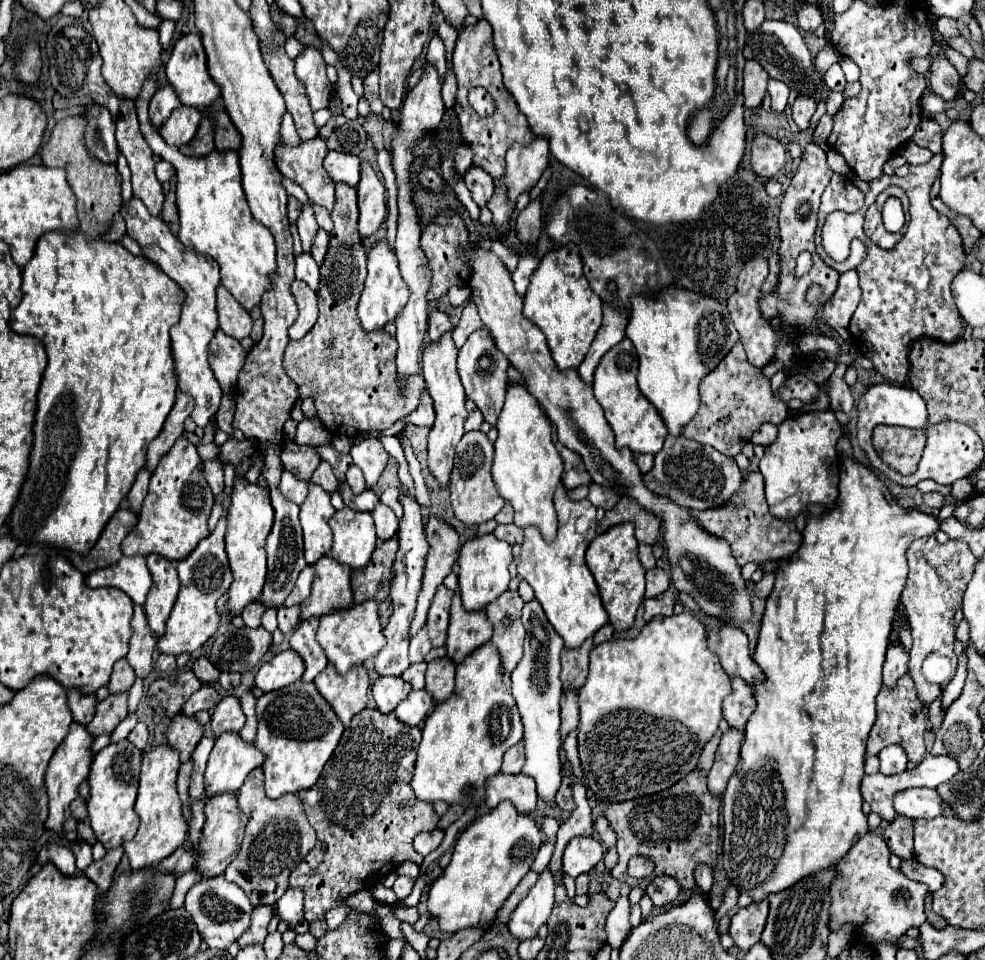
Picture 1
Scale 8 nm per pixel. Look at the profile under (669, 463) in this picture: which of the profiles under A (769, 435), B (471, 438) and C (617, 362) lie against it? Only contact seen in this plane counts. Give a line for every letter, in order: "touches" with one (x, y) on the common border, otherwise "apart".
A: apart
B: apart
C: touches (662, 446)

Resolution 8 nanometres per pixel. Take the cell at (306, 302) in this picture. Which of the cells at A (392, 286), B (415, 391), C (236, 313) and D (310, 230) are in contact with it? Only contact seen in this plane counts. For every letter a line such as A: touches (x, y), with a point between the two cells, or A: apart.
A: apart
B: touches (314, 323)
C: apart
D: apart

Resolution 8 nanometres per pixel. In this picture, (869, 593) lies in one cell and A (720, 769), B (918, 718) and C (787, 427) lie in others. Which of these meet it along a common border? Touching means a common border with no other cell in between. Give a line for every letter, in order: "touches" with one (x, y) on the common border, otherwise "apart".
A: touches (737, 765)
B: touches (874, 721)
C: touches (839, 480)

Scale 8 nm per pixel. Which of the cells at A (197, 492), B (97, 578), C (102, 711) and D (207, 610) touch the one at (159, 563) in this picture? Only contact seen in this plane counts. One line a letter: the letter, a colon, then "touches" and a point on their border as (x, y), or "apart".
A: touches (162, 556)
B: touches (151, 577)
C: apart
D: touches (174, 601)

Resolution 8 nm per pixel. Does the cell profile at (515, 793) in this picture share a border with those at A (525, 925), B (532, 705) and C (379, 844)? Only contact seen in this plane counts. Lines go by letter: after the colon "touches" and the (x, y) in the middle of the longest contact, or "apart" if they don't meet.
A: apart
B: touches (534, 782)
C: apart

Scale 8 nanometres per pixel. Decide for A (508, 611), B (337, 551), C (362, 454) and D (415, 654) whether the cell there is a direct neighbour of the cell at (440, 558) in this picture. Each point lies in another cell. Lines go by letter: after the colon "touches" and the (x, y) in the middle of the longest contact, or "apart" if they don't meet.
A: apart
B: apart
C: apart
D: touches (417, 634)

